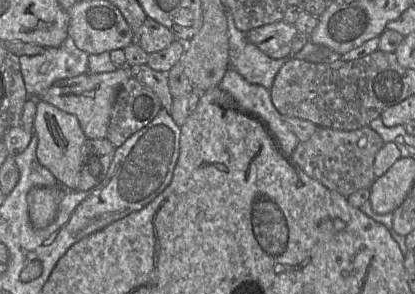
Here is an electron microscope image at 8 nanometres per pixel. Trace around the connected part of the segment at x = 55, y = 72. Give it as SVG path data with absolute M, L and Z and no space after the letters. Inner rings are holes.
M70 36L59 47L46 48L42 54L20 56L19 63L29 99L36 100L36 98L41 97L58 80L88 73L88 56L88 53L76 47Z

